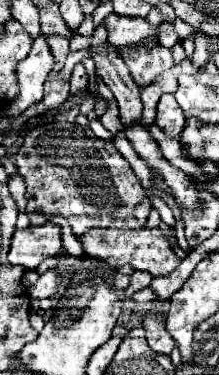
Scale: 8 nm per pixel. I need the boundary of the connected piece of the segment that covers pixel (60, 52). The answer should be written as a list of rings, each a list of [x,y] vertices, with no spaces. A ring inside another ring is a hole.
[[[51,36],[51,38],[47,38],[49,40],[49,46],[51,46],[51,52],[53,52],[53,56],[55,56],[55,66],[53,66],[53,70],[61,70],[63,68],[63,64],[65,64],[65,58],[67,58],[67,54],[69,54],[69,40],[67,38],[63,38],[63,36]]]

